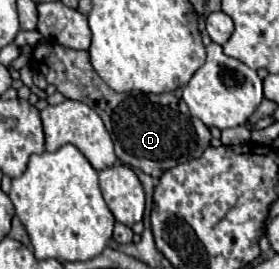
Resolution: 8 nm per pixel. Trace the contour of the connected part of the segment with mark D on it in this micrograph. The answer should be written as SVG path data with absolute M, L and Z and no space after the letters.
M42 42L32 52L34 68L44 74L48 84L54 84L64 98L78 100L88 104L102 116L106 130L112 136L116 158L134 168L160 178L162 172L196 160L202 156L206 146L210 146L210 130L198 120L192 118L184 100L174 94L144 94L144 92L114 92L108 84L94 72L88 52L66 48L56 42Z

